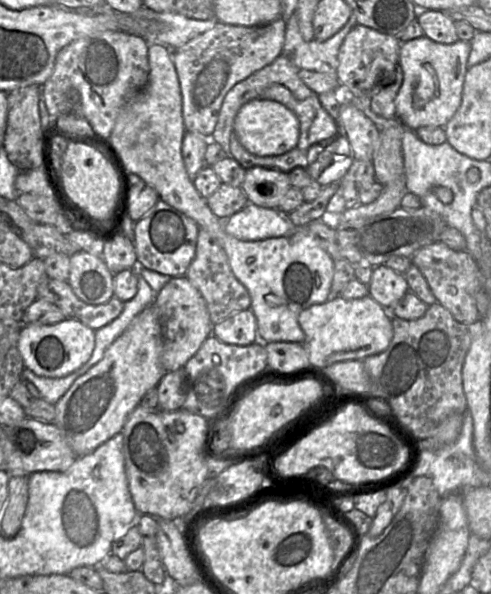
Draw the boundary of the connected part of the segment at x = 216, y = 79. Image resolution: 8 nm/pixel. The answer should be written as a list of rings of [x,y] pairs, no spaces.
[[[281,18],[256,26],[217,22],[213,28],[183,46],[172,48],[181,88],[182,115],[186,130],[210,139],[226,94],[235,84],[269,65],[282,54],[285,32],[286,21]]]

